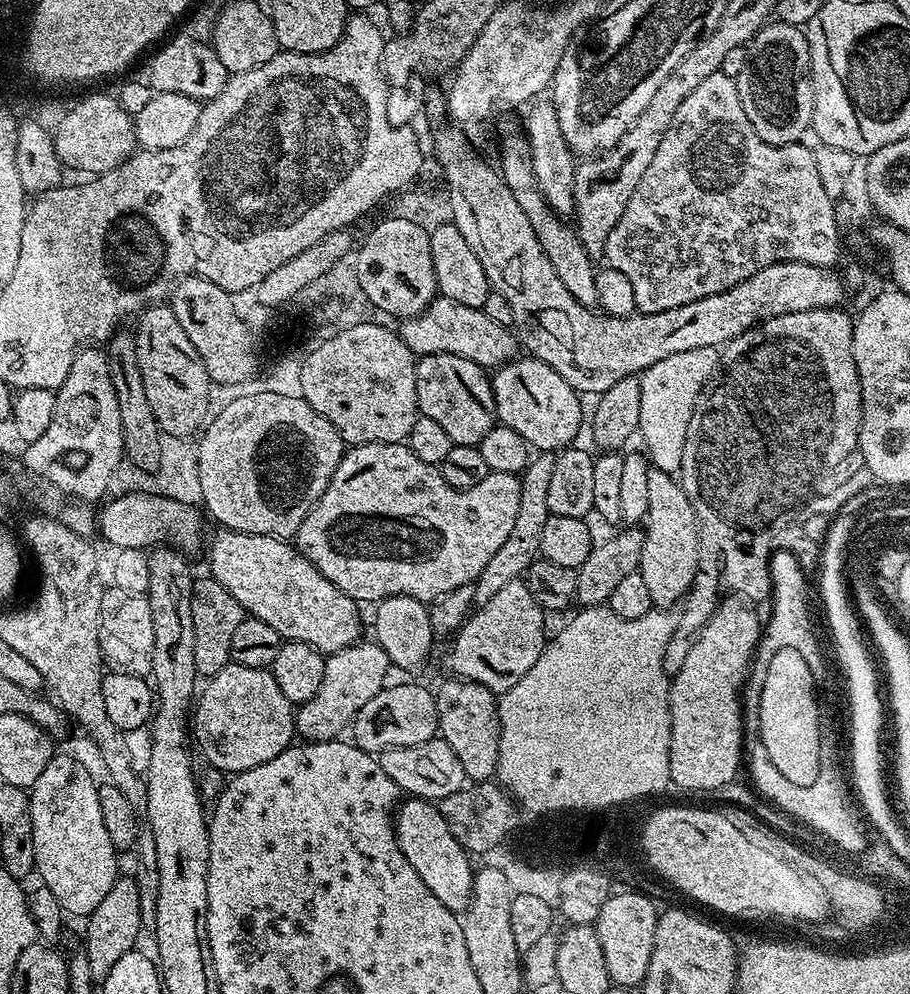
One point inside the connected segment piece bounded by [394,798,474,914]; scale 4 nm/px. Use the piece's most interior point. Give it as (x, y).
(422, 832)

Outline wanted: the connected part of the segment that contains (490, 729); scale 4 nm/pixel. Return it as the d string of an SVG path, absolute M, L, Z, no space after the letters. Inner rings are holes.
M451 678L435 689L438 736L458 754L465 777L472 782L491 781L496 775L500 749L500 713L497 693L473 680Z

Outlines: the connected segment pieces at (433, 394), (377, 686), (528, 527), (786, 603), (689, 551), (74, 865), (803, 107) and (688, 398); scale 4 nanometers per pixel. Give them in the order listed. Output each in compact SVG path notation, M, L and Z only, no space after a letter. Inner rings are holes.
M430 354L421 356L416 362L416 403L419 415L434 418L450 434L453 444L479 445L482 437L497 423L492 381L489 373L479 364L470 362L470 358L458 358L454 354Z
M357 642L348 648L331 653L325 659L322 686L318 686L318 694L295 709L296 736L304 742L317 740L334 740L340 732L349 727L353 718L386 686L384 680L390 671L388 655L382 646L375 642Z
M536 454L524 467L520 476L518 518L514 518L514 527L510 529L506 542L502 542L502 547L494 553L494 558L486 562L486 570L482 570L482 574L478 574L478 578L474 581L477 605L490 602L490 598L494 598L494 594L498 594L502 586L521 579L527 573L529 566L540 556L542 530L546 527L550 515L546 506L546 490L550 490L550 477L554 474L555 461L555 455Z
M785 550L772 554L771 560L768 561L768 569L772 579L772 591L770 593L772 613L769 614L768 620L766 616L766 623L762 628L768 636L765 636L763 632L760 633L760 641L764 643L764 648L756 645L755 656L759 660L768 660L768 652L776 652L776 648L784 648L784 644L792 644L794 650L806 646L806 652L812 656L812 661L808 664L810 670L816 670L820 673L822 670L820 653L818 645L814 645L814 642L812 642L815 636L810 634L810 618L808 617L810 603L810 596L808 596L809 577L800 568L799 558L794 553Z
M652 466L649 467L648 473L650 474L649 479L649 493L650 493L650 502L648 506L648 514L646 517L646 525L643 529L644 533L644 545L642 546L642 558L640 559L640 566L638 571L642 574L642 579L646 581L646 586L650 589L650 598L652 599L653 605L660 610L668 610L673 606L671 604L679 605L681 601L687 597L688 593L692 590L692 583L696 577L696 571L698 570L698 554L700 553L700 527L698 526L698 518L694 514L694 506L690 502L690 498L684 493L684 488L680 485L679 479L675 475L672 476L668 472L663 472L663 467Z
M63 754L53 755L52 760L46 762L46 770L42 770L42 774L38 774L38 782L34 782L34 786L30 789L30 814L32 815L32 833L34 834L34 858L36 859L34 872L37 877L40 875L39 883L50 889L69 917L70 915L81 916L81 918L91 916L92 911L98 906L98 902L102 902L102 898L106 898L110 886L114 886L114 882L118 879L118 849L110 842L110 834L106 834L106 825L102 823L102 806L98 802L98 785L89 774L86 774L86 770L78 762L74 762L73 758Z
M769 22L752 37L747 49L746 66L734 79L750 126L754 126L758 138L771 144L803 141L812 127L814 110L812 63L805 29L795 24Z
M699 348L670 354L670 358L662 358L662 362L654 362L654 366L645 368L639 373L641 412L638 432L640 436L644 435L649 448L647 451L653 461L680 461L682 446L686 442L686 426L690 426L696 397L699 396L705 383L711 381L717 368L717 349Z

